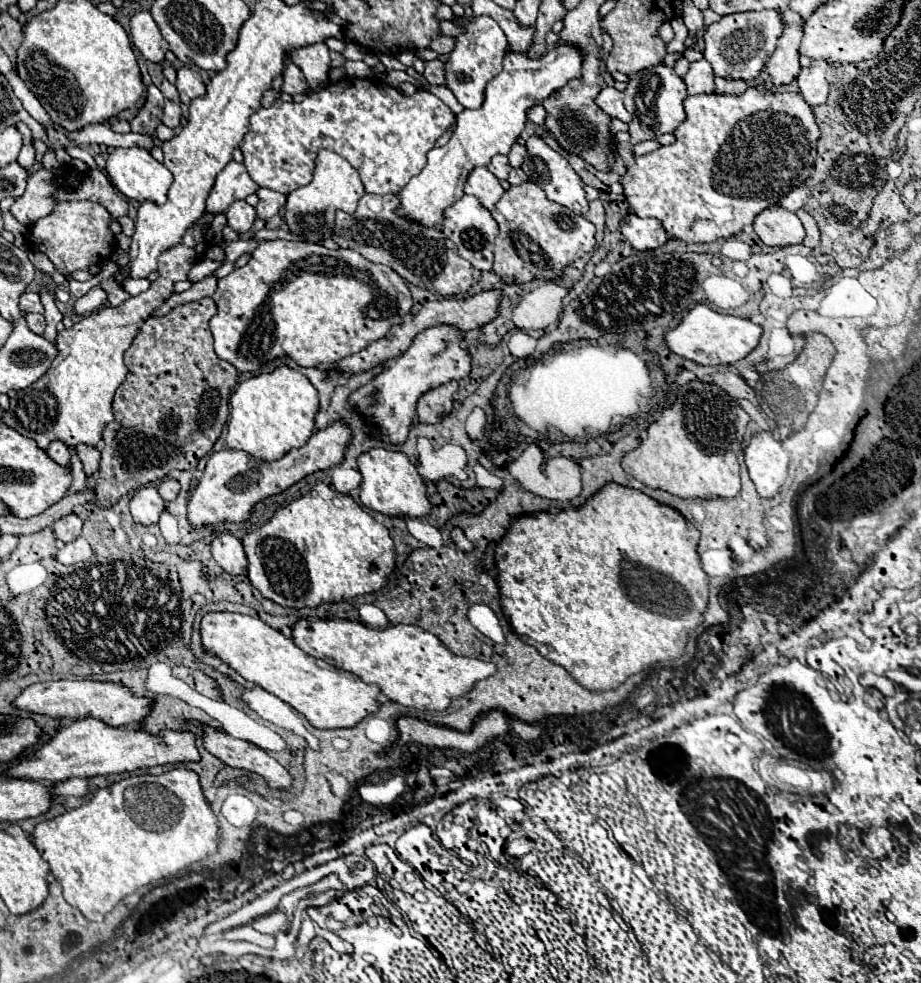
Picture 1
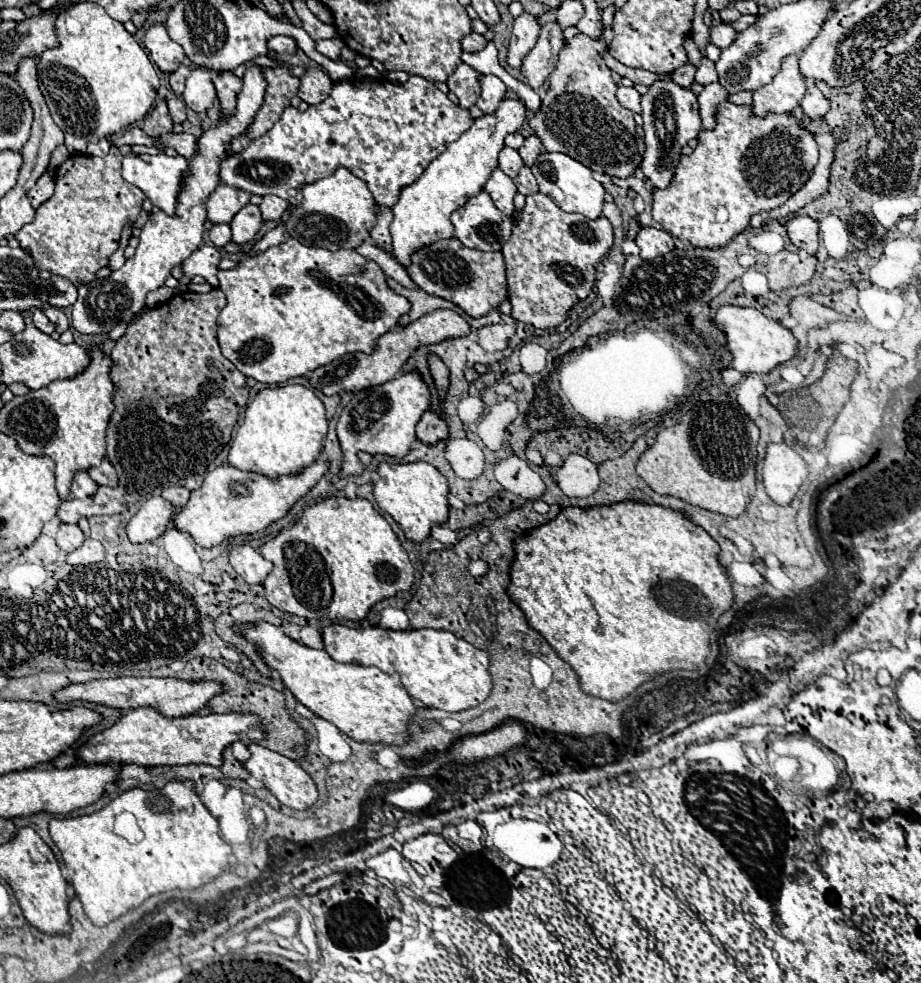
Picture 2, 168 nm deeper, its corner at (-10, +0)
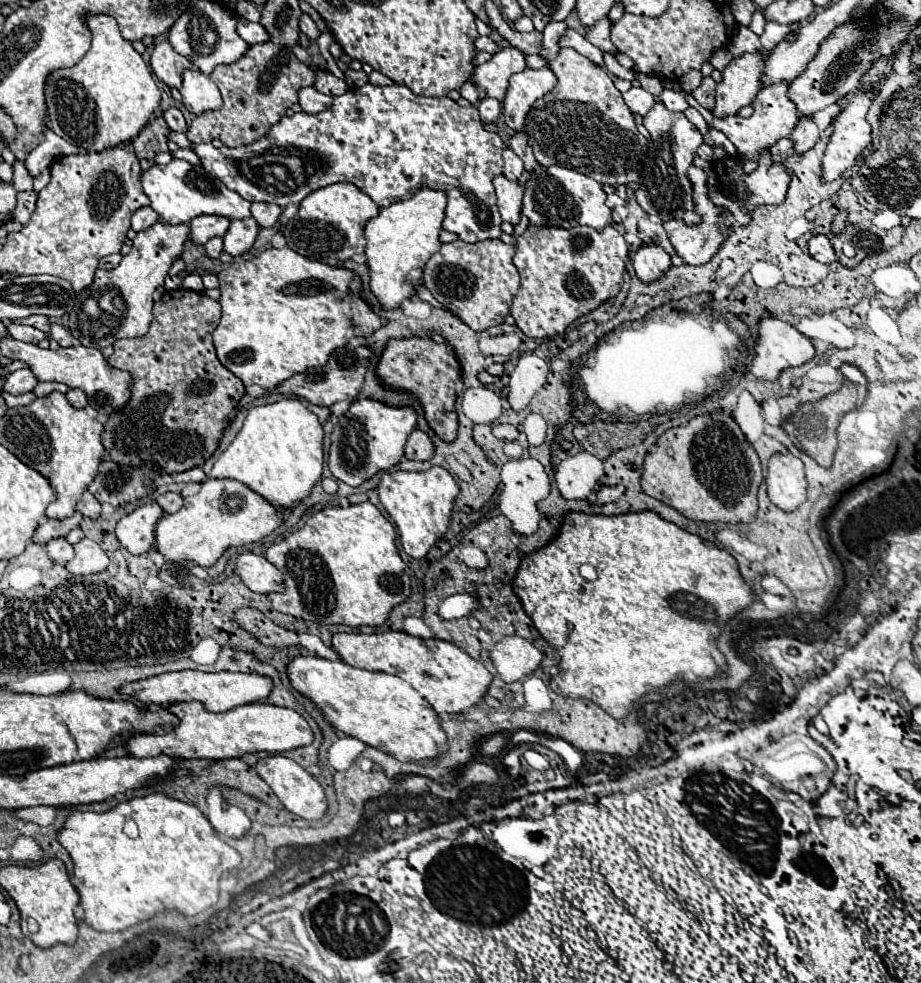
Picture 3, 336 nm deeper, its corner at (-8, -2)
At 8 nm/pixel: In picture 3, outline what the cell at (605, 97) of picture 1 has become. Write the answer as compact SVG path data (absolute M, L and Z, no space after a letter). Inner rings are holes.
M632 86L628 92L624 92L624 102L634 114L642 114L644 116L654 106L656 98L650 92L646 92L644 88L634 88Z

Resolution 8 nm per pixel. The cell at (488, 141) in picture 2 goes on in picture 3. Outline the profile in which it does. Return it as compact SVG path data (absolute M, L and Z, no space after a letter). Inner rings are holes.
M420 190L408 200L380 208L378 216L366 222L364 238L366 238L366 266L370 274L370 290L384 310L402 306L402 302L412 298L416 288L422 286L422 278L414 274L420 272L426 266L428 258L436 254L442 246L438 234L442 230L444 208L446 208L446 194L442 194L440 190Z

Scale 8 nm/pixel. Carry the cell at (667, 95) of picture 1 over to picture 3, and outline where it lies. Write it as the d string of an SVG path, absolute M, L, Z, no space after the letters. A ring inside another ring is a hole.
M656 102L654 108L644 116L644 126L648 128L652 140L648 152L650 164L646 166L640 188L636 190L638 204L648 216L660 218L660 222L680 218L688 226L698 224L702 216L696 214L694 210L694 198L692 198L694 190L692 190L692 182L688 180L688 168L692 166L696 150L702 144L702 134L692 122L688 122L688 118L682 112L672 112L660 102Z

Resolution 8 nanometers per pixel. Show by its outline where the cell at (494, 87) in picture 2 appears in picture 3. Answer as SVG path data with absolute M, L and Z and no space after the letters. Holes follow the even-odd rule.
M484 98L484 100L480 102L478 110L480 110L482 122L484 122L484 124L492 124L492 122L496 122L496 118L500 116L502 104L500 104L498 100L494 100L494 98Z

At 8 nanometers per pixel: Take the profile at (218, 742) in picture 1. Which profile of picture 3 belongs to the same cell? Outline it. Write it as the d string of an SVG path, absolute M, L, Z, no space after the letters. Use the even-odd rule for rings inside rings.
M266 756L266 758L260 758L258 764L256 764L256 772L262 776L262 780L266 784L270 784L270 788L274 790L274 794L280 798L280 802L284 804L286 810L294 812L296 816L300 818L306 818L306 820L322 820L326 810L328 810L328 802L326 802L326 794L324 794L324 788L318 784L318 780L308 774L300 764L296 764L294 760L290 758L284 758L284 756Z

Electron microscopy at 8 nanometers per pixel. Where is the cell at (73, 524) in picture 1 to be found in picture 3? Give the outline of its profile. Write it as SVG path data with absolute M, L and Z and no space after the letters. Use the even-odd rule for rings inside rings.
M56 538L54 542L48 542L46 552L56 564L66 564L70 562L70 558L74 558L74 548L64 538Z

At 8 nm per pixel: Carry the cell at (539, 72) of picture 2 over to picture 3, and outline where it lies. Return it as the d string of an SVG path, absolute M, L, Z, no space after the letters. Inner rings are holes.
M524 68L510 78L510 88L504 100L504 122L520 132L524 128L524 118L532 104L556 86L554 72L550 68L530 70Z

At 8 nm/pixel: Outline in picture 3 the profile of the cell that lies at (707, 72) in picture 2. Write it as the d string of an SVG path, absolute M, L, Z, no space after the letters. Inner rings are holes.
M704 78L702 84L692 94L700 102L700 106L712 110L714 108L714 98L716 98L716 82L712 78Z

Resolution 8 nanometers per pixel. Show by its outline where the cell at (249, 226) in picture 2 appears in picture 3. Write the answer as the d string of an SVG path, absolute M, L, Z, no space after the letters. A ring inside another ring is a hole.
M254 218L242 220L242 222L232 222L228 232L224 234L224 252L230 256L242 256L244 252L248 252L256 240L258 234L258 224L254 222Z

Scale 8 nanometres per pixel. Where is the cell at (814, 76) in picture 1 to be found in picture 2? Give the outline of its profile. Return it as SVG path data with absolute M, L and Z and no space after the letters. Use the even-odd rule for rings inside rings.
M810 82L808 88L806 88L806 94L802 98L802 108L808 116L818 118L818 116L824 116L830 110L830 100L818 90L816 84Z

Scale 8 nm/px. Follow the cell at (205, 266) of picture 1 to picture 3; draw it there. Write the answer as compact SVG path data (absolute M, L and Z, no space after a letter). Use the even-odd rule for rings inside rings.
M364 84L360 88L352 88L348 90L346 94L342 96L334 96L334 104L320 112L320 114L306 114L306 112L298 112L294 114L292 118L290 116L282 116L282 120L278 124L272 126L272 130L260 138L258 142L252 142L248 146L240 146L240 148L214 148L212 144L194 144L194 152L200 156L202 160L202 166L206 166L206 170L210 170L210 174L214 174L216 178L220 178L226 186L230 186L230 190L236 190L238 194L242 194L242 198L250 200L250 202L274 202L282 208L282 226L286 224L286 220L290 220L296 212L298 212L298 204L314 190L322 188L322 186L330 186L330 184L338 184L338 182L348 182L348 184L354 184L358 190L362 190L364 194L368 194L380 208L382 206L390 206L398 200L406 200L410 196L414 196L418 190L422 188L432 188L432 190L440 190L446 194L448 198L448 206L446 206L446 216L444 216L444 222L442 222L442 228L444 230L450 230L454 234L460 236L460 240L464 242L480 242L480 240L486 240L486 238L500 238L502 230L500 230L500 224L502 224L502 218L500 218L500 212L496 208L496 194L494 194L494 186L492 186L492 180L494 176L502 174L502 152L504 152L506 144L504 140L496 134L496 132L490 132L482 126L480 122L480 116L478 116L478 110L474 106L468 106L468 108L462 108L458 106L452 98L426 98L426 96L416 96L412 94L406 86L372 86L372 84Z

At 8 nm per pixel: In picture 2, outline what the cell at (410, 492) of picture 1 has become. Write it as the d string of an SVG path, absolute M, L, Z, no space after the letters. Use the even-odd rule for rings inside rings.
M380 462L376 472L378 480L374 482L374 498L380 510L390 514L394 522L402 526L406 538L410 538L412 542L422 542L428 538L428 528L432 528L432 524L442 524L448 520L448 482L432 464Z

